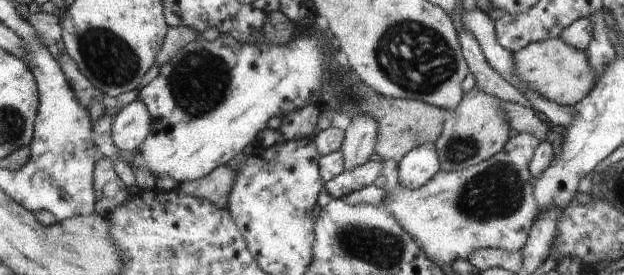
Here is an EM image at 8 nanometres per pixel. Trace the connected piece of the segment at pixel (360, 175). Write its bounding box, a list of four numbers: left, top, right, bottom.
[326,157,383,199]

